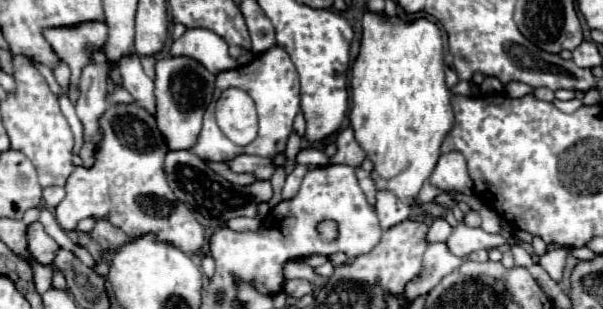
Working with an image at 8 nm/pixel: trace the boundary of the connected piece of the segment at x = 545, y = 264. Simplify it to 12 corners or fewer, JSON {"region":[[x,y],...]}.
{"region":[[555,249],[541,255],[539,265],[557,283],[563,283],[563,265],[569,253]]}

